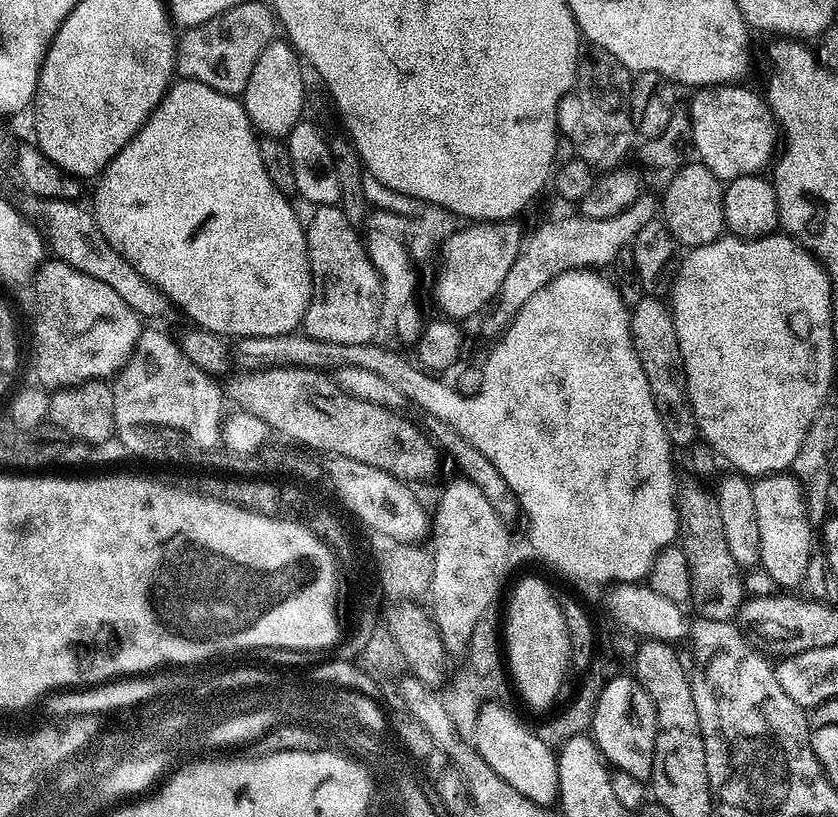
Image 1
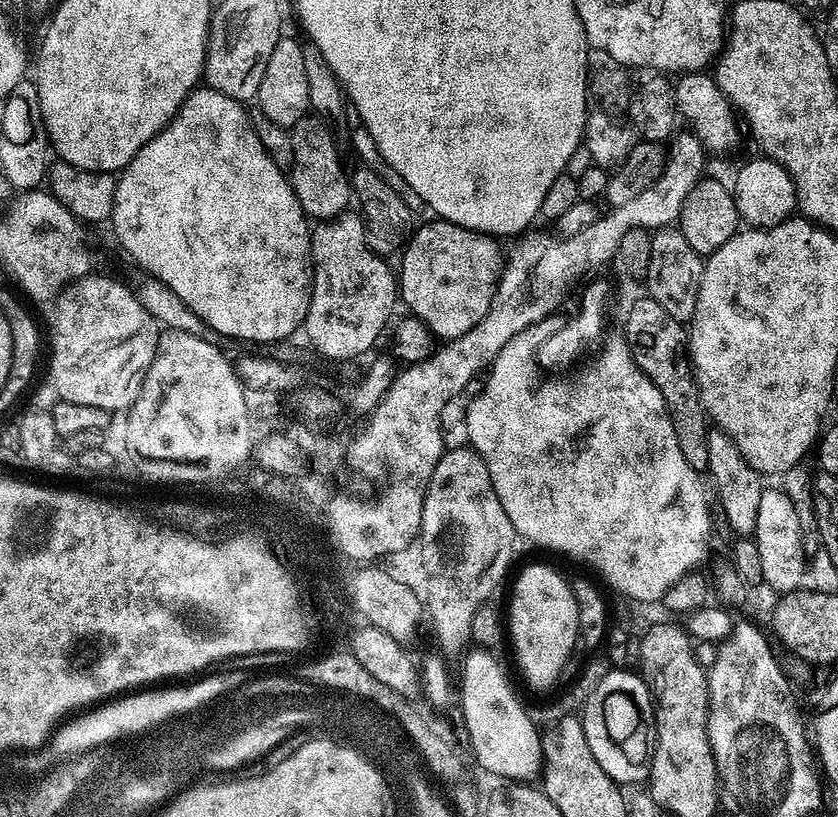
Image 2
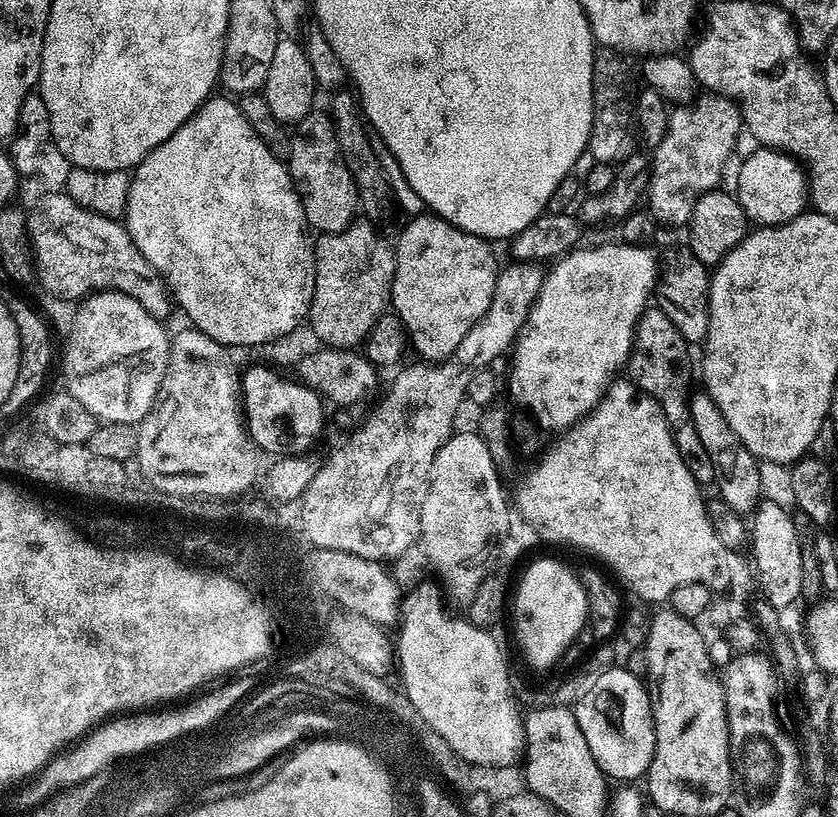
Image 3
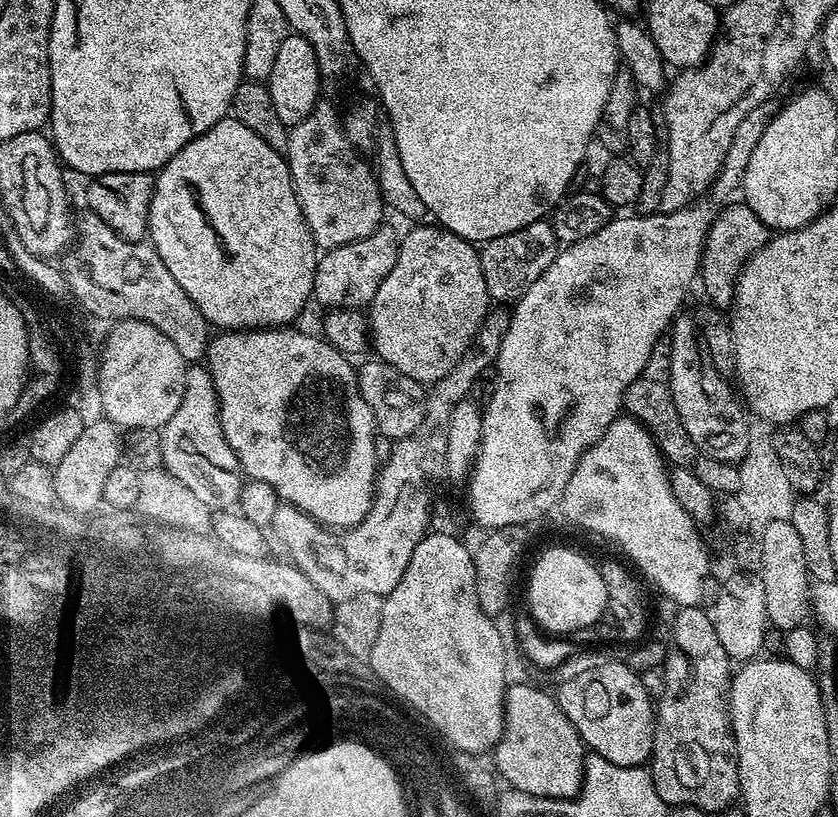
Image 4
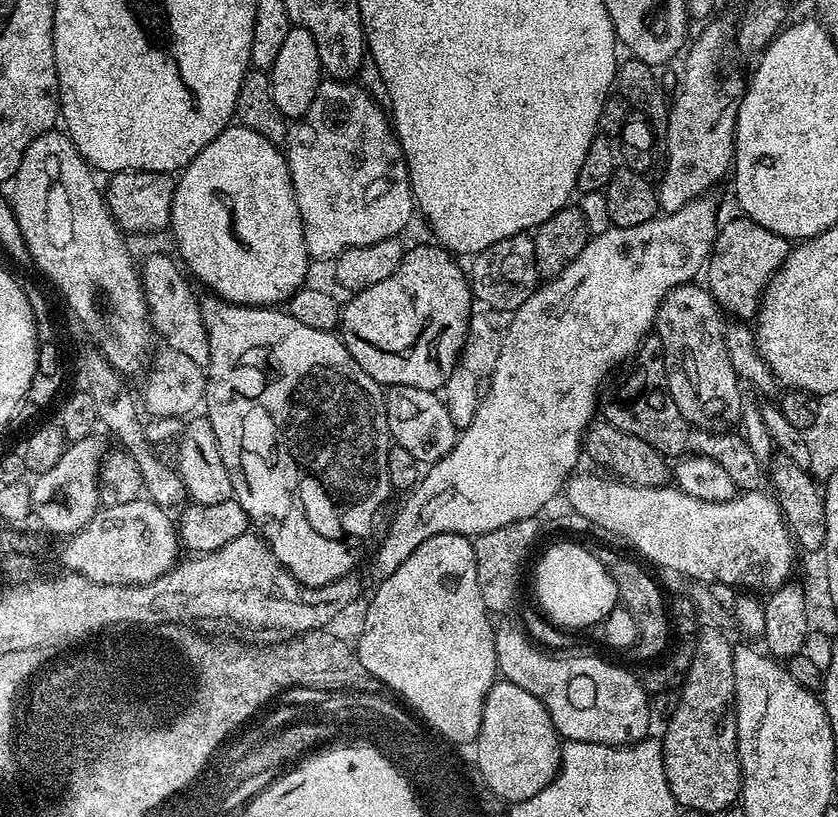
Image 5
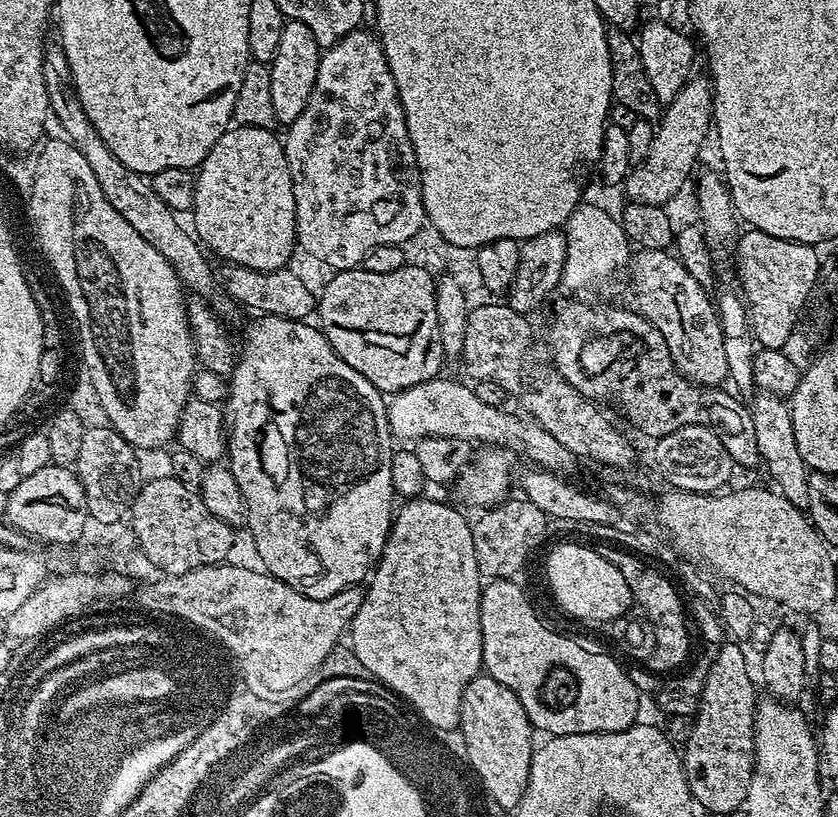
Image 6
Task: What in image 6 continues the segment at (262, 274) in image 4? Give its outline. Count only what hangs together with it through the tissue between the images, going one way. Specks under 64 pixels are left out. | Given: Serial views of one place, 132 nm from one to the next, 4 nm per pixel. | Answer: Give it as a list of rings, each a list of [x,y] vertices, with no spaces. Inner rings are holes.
[[[229,127],[222,138],[214,142],[210,154],[206,154],[194,176],[196,189],[190,219],[196,239],[213,257],[221,256],[221,261],[259,272],[273,272],[285,267],[292,251],[298,248],[294,186],[290,182],[290,166],[286,162],[284,145],[276,134],[267,128]]]

